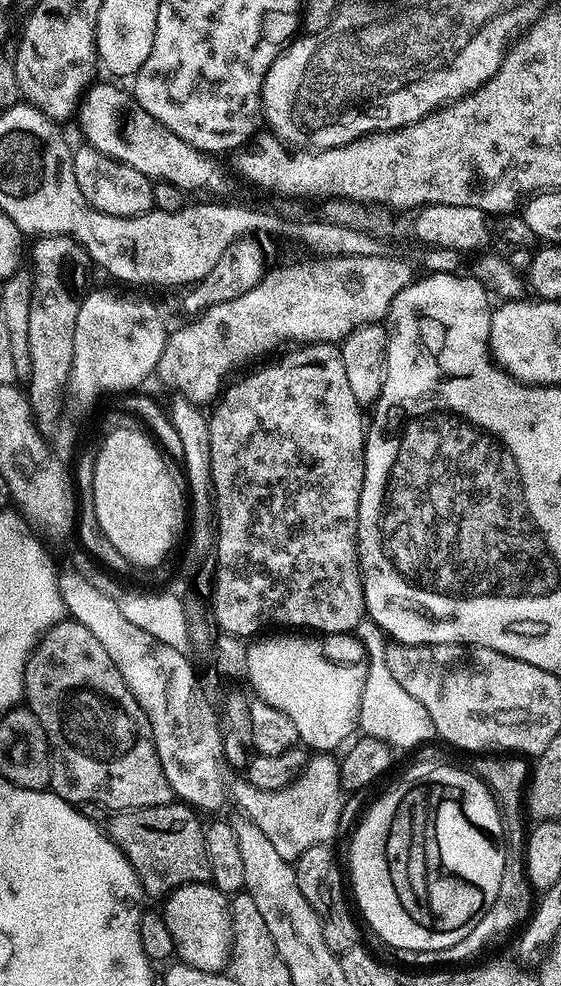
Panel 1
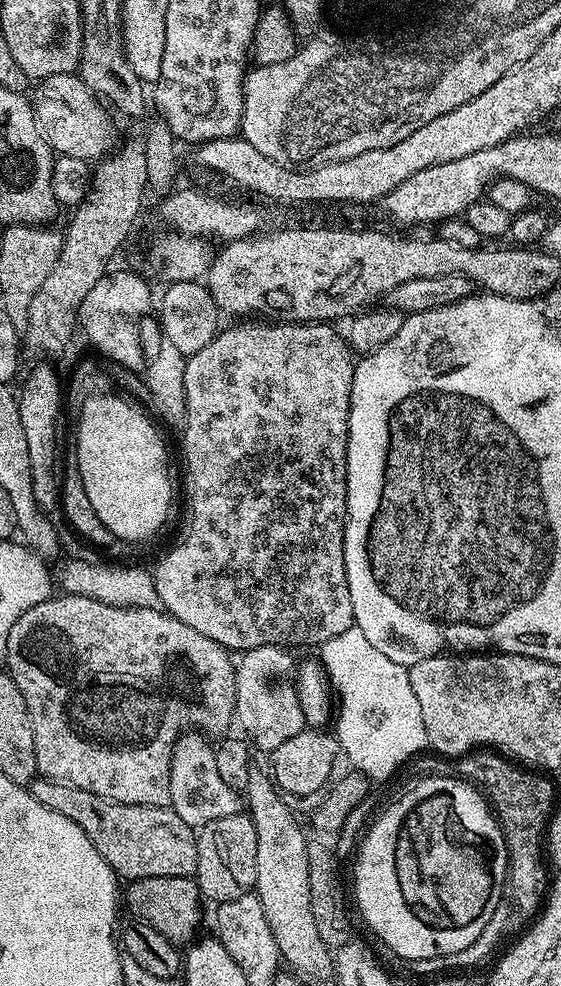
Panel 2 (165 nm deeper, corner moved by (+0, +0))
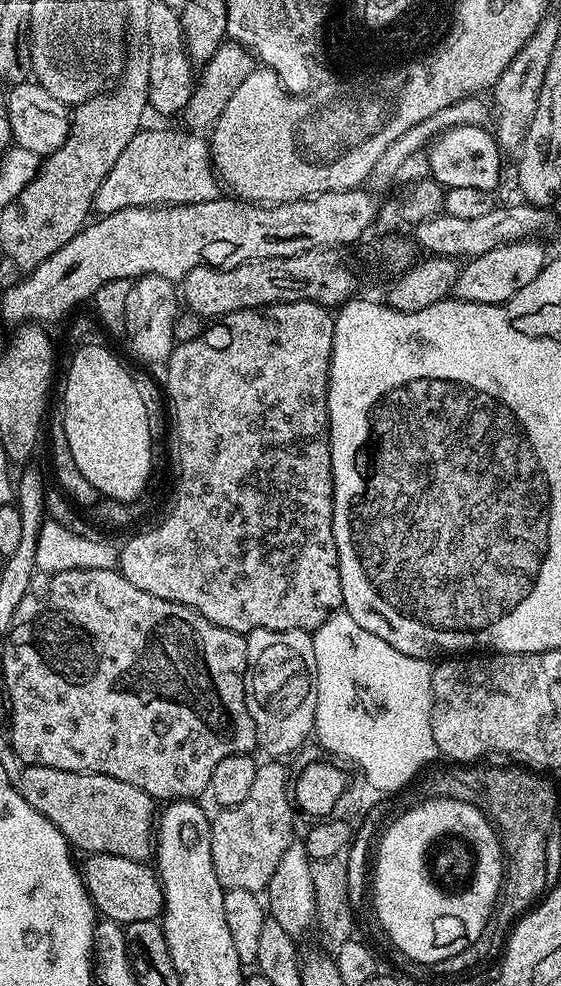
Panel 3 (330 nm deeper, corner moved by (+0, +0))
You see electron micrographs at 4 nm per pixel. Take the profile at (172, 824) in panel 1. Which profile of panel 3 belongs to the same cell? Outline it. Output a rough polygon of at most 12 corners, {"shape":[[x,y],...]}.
{"shape":[[21,767],[22,798],[84,854],[148,862],[158,804],[106,774]]}

